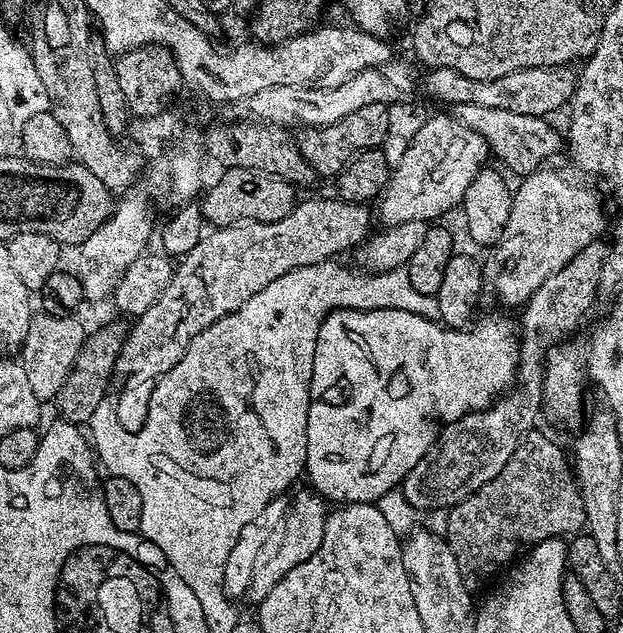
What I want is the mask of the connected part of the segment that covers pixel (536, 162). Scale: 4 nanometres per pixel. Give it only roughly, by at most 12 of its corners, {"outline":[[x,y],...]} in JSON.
{"outline":[[455,105],[454,115],[523,178],[566,140],[543,116]]}

